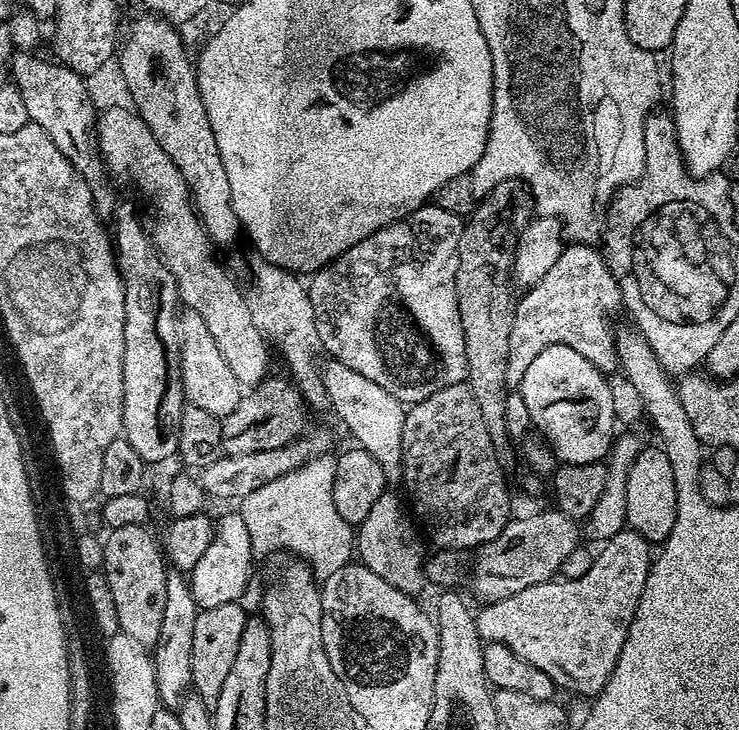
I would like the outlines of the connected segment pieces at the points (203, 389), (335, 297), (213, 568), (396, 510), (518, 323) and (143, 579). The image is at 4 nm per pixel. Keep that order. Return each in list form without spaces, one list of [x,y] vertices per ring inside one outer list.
[[[187,310],[181,311],[178,316],[178,327],[180,329],[178,382],[184,387],[187,403],[221,418],[228,416],[230,410],[238,406],[242,385],[238,382],[238,378],[234,378],[230,365],[222,358],[206,322],[202,322],[202,317]]]
[[[429,202],[403,220],[362,238],[362,242],[350,246],[332,263],[311,273],[306,284],[321,349],[331,359],[350,366],[350,370],[358,370],[358,374],[394,394],[406,406],[430,398],[430,394],[446,386],[463,384],[468,378],[466,338],[462,334],[456,293],[458,242],[463,229],[461,217]]]
[[[232,510],[221,520],[217,519],[212,529],[210,546],[206,546],[198,566],[194,566],[190,573],[197,609],[243,601],[244,591],[252,580],[252,560],[254,561],[254,553],[250,542],[250,530],[246,530],[246,522],[240,517],[239,511]]]
[[[385,490],[378,502],[374,502],[370,514],[366,514],[364,521],[358,525],[358,560],[370,570],[374,570],[378,578],[386,578],[390,586],[416,598],[419,597],[419,592],[426,588],[426,551],[424,552],[423,546],[420,545],[421,533],[413,517],[406,511],[405,501],[401,500],[392,490]]]
[[[569,243],[558,262],[523,295],[516,301],[514,327],[510,330],[510,354],[506,361],[509,386],[518,386],[522,378],[526,378],[526,369],[542,350],[559,344],[578,350],[599,372],[617,371],[616,340],[608,321],[608,308],[621,307],[620,281],[608,267],[605,253],[599,247]]]
[[[131,524],[121,528],[113,528],[103,537],[104,564],[102,571],[106,582],[110,582],[110,594],[114,598],[114,607],[118,609],[120,631],[130,634],[137,642],[142,642],[150,650],[156,647],[158,633],[162,631],[162,613],[166,607],[166,578],[170,571],[162,544],[148,533],[149,529],[143,524]]]

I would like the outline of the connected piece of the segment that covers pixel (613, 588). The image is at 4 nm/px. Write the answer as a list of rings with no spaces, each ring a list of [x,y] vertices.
[[[631,530],[614,534],[609,540],[603,541],[601,548],[604,549],[595,553],[593,566],[580,578],[553,578],[538,586],[526,586],[526,590],[518,590],[518,594],[510,594],[510,598],[485,603],[484,609],[475,613],[481,640],[510,646],[510,650],[514,650],[514,654],[518,654],[527,664],[538,666],[538,670],[550,674],[557,689],[564,691],[565,688],[576,696],[595,698],[606,686],[618,662],[618,654],[622,654],[630,622],[638,610],[638,602],[654,559],[648,540]]]

